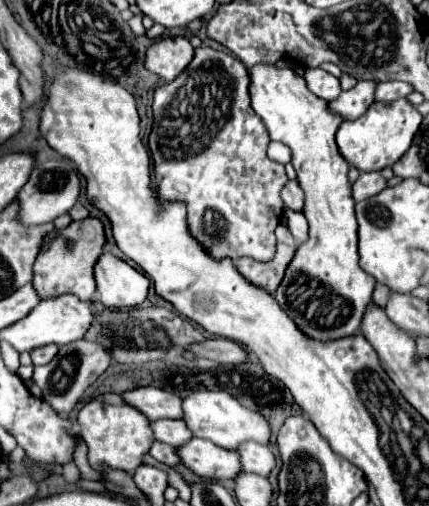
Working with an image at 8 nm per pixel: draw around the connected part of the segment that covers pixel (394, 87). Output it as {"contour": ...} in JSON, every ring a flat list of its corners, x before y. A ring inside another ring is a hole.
{"contour":[[401,81,379,83,375,89,375,101,391,103,391,101,397,101,401,97,407,97,411,91,413,91,413,87,409,83,401,83]]}

